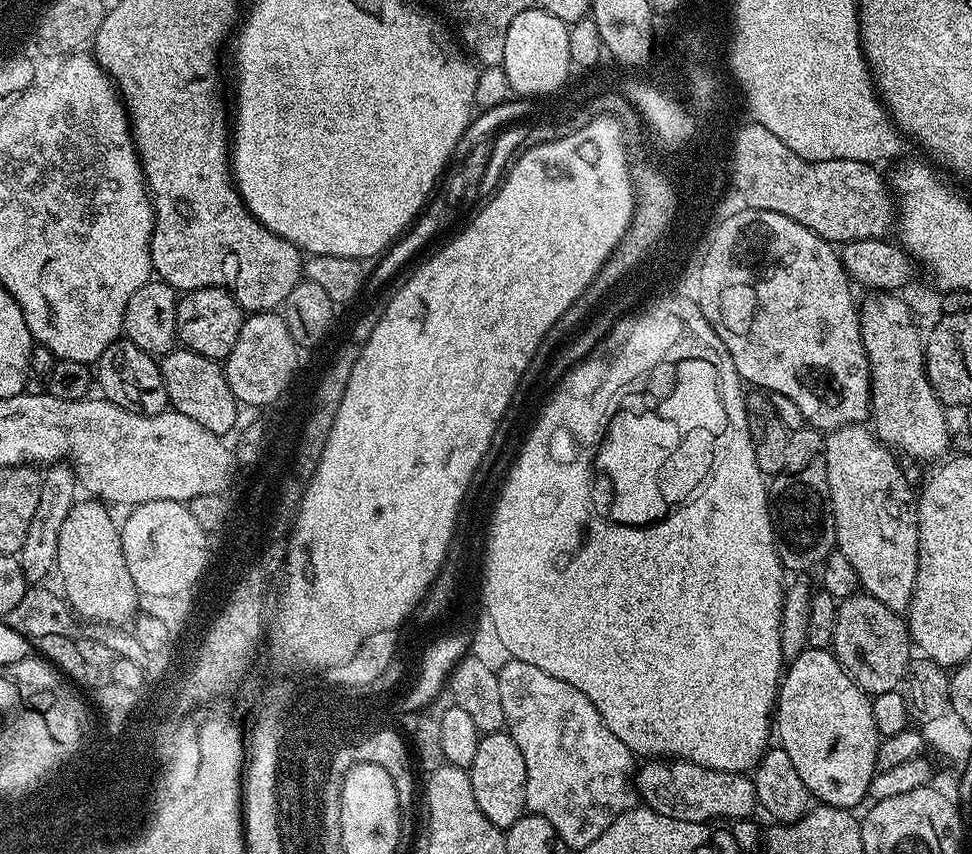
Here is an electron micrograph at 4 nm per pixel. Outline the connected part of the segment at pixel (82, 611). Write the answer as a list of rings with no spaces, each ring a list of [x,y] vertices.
[[[77,501],[60,528],[57,542],[56,572],[60,574],[65,600],[81,618],[108,624],[129,618],[134,606],[134,590],[120,554],[120,528],[101,501]]]

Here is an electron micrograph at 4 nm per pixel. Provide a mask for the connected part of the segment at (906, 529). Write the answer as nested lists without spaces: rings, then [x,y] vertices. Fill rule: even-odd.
[[[863,423],[847,424],[831,429],[824,437],[826,478],[830,486],[830,502],[836,527],[836,548],[858,570],[860,587],[892,612],[907,613],[918,578],[918,522],[914,504],[914,488],[908,485],[900,469],[897,453],[876,437]]]

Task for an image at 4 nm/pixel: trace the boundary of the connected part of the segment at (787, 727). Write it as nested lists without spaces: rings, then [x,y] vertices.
[[[807,647],[787,665],[780,682],[780,691],[776,694],[774,732],[777,737],[780,735],[779,747],[784,748],[794,762],[794,769],[798,770],[813,801],[829,808],[852,810],[855,804],[866,800],[870,782],[878,771],[876,751],[880,748],[882,737],[874,726],[869,693],[848,677],[831,651]]]

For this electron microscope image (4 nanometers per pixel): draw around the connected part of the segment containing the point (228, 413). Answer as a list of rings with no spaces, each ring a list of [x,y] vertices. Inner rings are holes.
[[[180,346],[166,353],[159,366],[171,411],[186,414],[186,418],[194,416],[210,428],[228,428],[233,421],[232,404],[237,399],[224,377],[223,367],[217,361]]]

